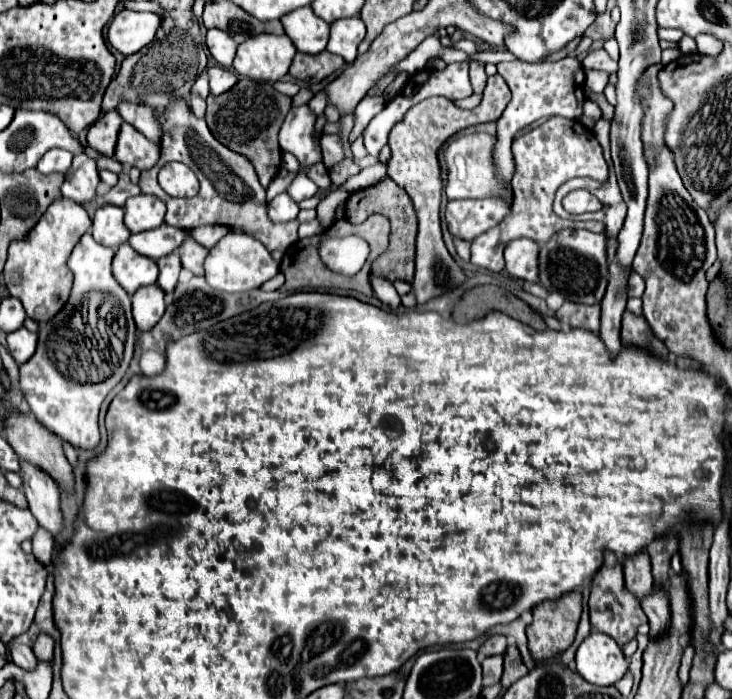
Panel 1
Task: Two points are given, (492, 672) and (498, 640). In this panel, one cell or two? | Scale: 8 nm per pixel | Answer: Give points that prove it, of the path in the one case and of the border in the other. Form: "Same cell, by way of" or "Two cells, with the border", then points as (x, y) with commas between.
Two cells, with the border (481, 661), (485, 660), (487, 657), (492, 657), (495, 655), (504, 656)

